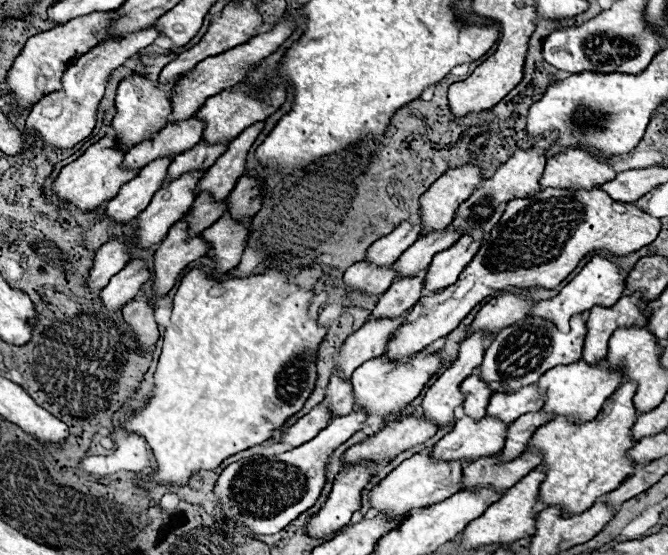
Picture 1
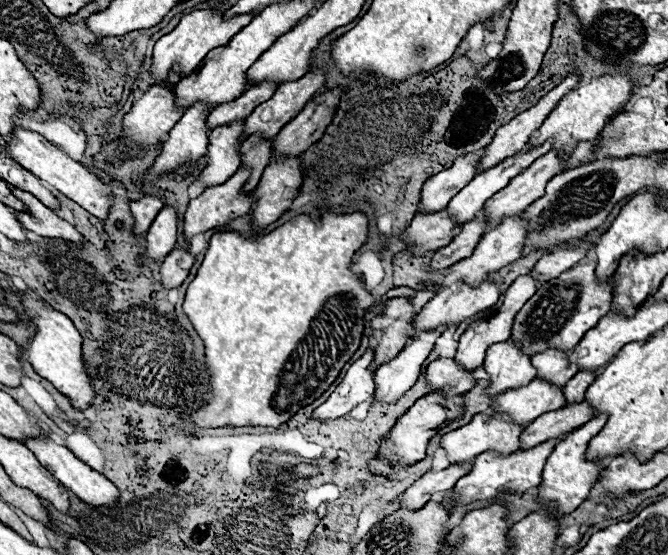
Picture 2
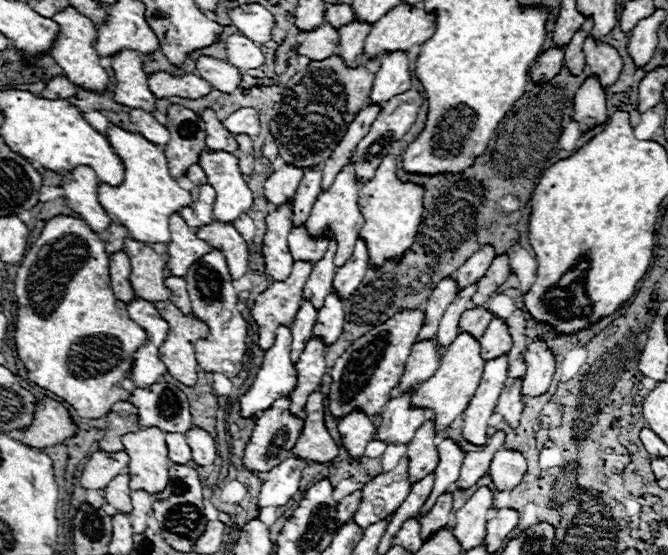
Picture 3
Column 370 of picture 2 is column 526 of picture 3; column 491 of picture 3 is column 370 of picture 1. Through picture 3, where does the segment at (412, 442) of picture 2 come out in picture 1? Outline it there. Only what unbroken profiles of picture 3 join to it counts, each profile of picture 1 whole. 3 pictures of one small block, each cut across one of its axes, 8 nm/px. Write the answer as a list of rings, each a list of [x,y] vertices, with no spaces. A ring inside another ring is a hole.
[[[358,464],[342,470],[336,476],[324,506],[306,520],[306,534],[312,538],[324,538],[350,524],[352,514],[360,510],[360,492],[376,472],[378,464]]]

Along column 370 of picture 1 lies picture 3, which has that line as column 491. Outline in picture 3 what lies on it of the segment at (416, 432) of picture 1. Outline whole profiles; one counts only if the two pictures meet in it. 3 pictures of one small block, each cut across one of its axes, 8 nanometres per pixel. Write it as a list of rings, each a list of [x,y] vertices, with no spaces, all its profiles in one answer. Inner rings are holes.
[[[498,430],[496,434],[492,434],[488,438],[488,442],[482,446],[480,452],[468,452],[466,458],[464,458],[464,464],[462,464],[462,470],[460,470],[460,478],[458,478],[458,486],[460,488],[470,488],[476,484],[478,478],[482,478],[488,468],[490,468],[490,462],[494,458],[494,454],[498,450],[502,450],[502,444],[504,444],[504,432]]]

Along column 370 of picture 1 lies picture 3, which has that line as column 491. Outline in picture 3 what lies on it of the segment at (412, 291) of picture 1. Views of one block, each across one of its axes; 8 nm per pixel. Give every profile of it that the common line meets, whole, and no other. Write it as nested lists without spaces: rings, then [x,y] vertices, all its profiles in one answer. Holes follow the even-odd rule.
[[[478,306],[470,308],[460,318],[460,330],[468,332],[468,334],[474,334],[474,338],[480,338],[492,318],[494,318],[492,312],[486,310],[486,308],[478,308]]]

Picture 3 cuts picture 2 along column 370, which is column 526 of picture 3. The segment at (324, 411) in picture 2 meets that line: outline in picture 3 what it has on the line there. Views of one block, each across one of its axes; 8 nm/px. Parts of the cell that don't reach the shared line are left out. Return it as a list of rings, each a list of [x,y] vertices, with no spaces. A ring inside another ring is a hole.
[[[534,338],[534,342],[526,350],[526,382],[522,390],[528,396],[540,396],[548,390],[552,376],[556,372],[556,358],[548,348],[544,338]]]

